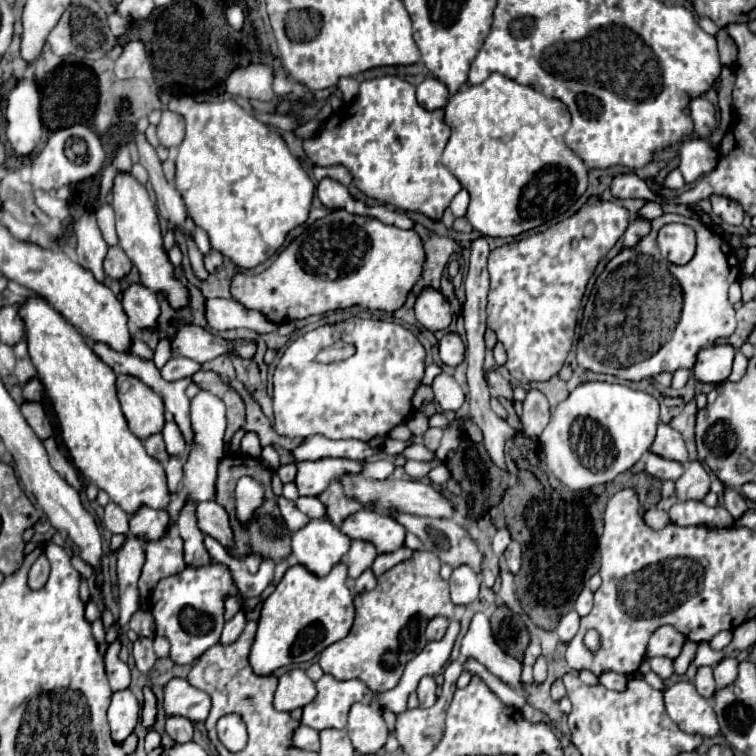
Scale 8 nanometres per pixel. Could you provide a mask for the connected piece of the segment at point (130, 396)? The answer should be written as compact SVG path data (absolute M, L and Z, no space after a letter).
M126 374L116 378L116 388L130 430L140 440L152 432L160 432L164 426L164 404L160 396L138 378Z

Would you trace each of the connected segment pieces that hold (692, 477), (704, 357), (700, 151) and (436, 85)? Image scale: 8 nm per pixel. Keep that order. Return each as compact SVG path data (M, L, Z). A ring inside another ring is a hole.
M688 462L684 474L676 480L676 498L678 500L702 500L710 490L710 476L704 466L696 462Z
M716 344L704 348L696 356L692 374L696 380L704 384L720 384L730 376L732 358L734 358L734 348L728 344Z
M686 140L680 148L680 172L686 182L694 182L706 174L706 166L716 166L718 152L706 140Z
M426 78L418 88L416 88L416 98L418 104L430 112L444 108L444 104L448 102L448 88L438 82L436 78Z

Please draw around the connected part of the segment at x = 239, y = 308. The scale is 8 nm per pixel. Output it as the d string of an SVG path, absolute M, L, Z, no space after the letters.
M214 298L206 300L204 316L212 330L230 330L230 328L250 328L258 334L270 334L280 328L280 324L270 322L262 312L248 310L236 300Z

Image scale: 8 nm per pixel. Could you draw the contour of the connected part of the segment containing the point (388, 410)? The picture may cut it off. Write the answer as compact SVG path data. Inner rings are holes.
M350 318L346 322L338 322L336 326L320 326L312 332L306 332L286 348L274 370L274 428L278 434L290 438L308 438L322 434L332 440L370 440L374 436L386 436L396 424L404 422L412 414L412 396L420 386L424 374L424 356L426 352L418 338L410 330L394 322ZM336 342L350 344L354 348L354 354L346 360L330 364L312 362L320 350L330 348Z

